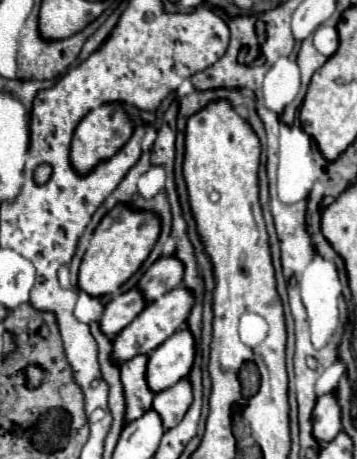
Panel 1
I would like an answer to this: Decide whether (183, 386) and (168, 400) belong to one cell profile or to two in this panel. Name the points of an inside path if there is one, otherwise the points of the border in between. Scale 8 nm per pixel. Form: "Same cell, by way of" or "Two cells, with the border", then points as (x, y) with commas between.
Same cell, by way of (174, 392)

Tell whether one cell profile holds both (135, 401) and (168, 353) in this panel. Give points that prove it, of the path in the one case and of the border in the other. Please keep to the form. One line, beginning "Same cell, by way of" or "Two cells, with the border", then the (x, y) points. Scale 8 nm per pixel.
Two cells, with the border (149, 354), (147, 368), (148, 387), (150, 387), (150, 389), (152, 389), (152, 391), (154, 391), (155, 394)

